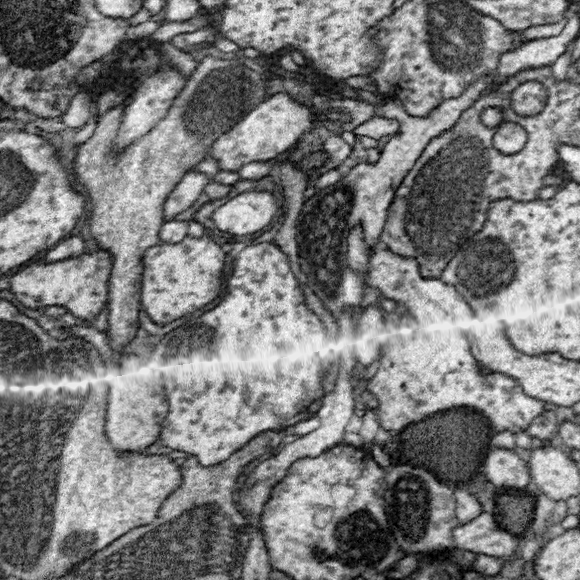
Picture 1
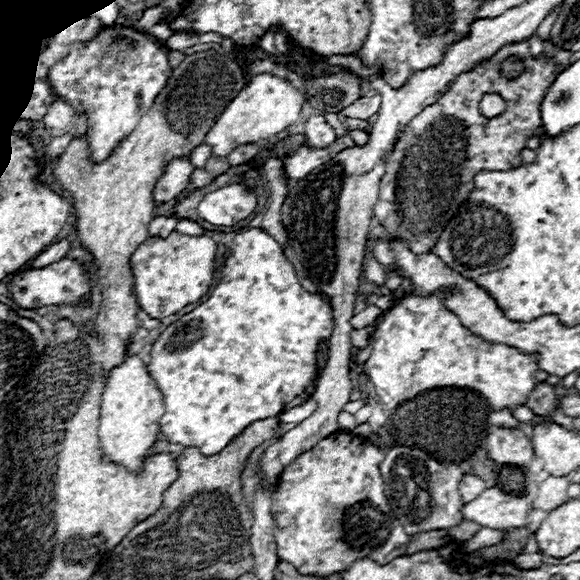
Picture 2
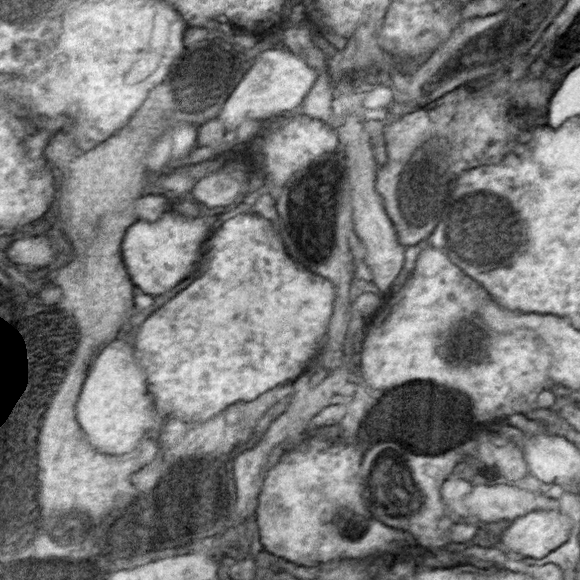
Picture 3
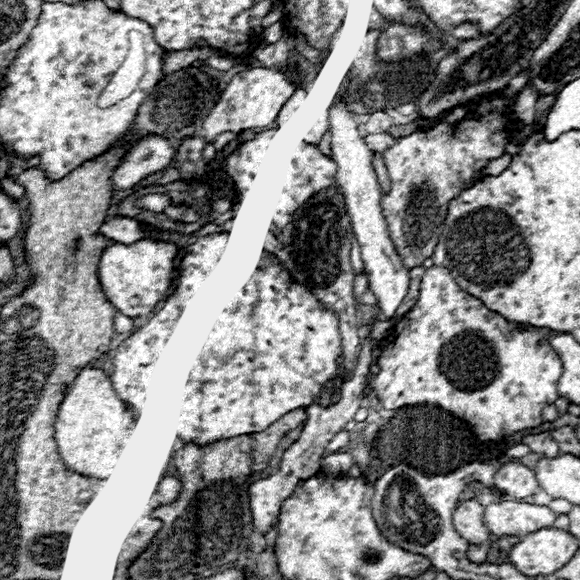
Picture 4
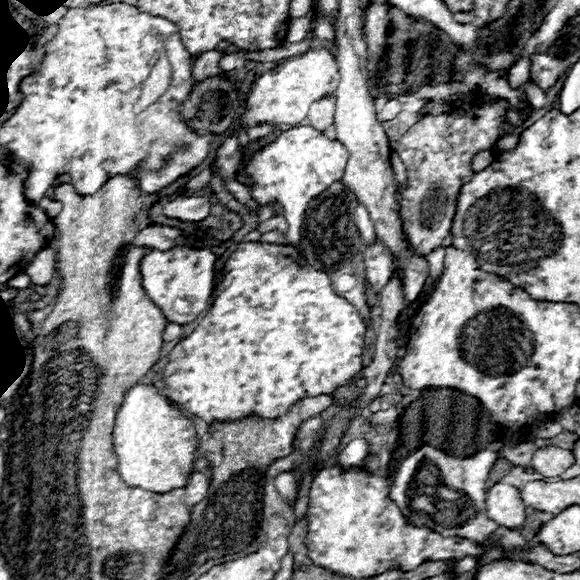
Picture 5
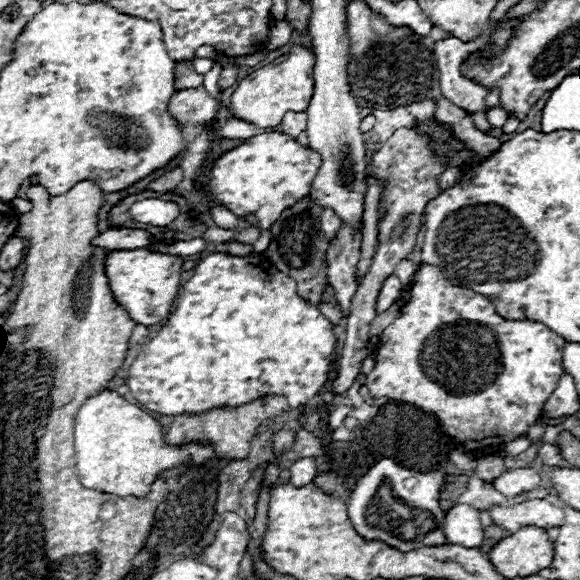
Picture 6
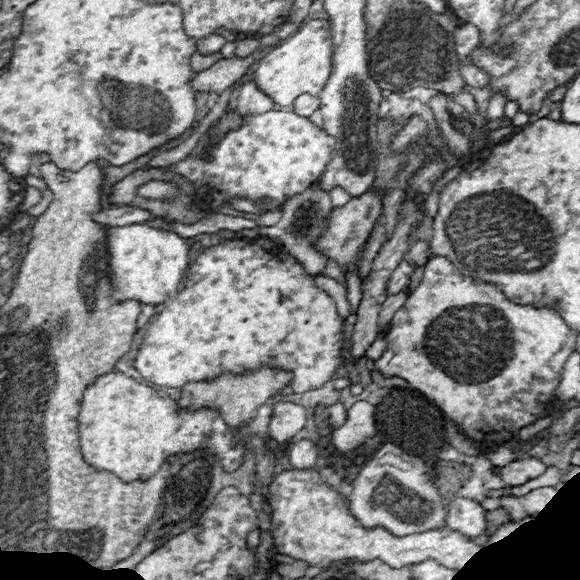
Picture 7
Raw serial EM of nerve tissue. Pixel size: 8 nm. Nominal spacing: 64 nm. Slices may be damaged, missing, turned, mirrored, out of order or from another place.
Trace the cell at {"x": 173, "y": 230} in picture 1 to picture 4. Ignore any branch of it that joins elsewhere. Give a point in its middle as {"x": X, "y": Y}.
{"x": 127, "y": 231}

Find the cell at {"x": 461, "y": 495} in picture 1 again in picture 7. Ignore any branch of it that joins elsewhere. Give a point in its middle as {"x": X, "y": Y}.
{"x": 467, "y": 517}

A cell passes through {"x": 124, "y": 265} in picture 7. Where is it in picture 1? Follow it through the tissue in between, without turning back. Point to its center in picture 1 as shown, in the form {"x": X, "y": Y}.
{"x": 178, "y": 279}

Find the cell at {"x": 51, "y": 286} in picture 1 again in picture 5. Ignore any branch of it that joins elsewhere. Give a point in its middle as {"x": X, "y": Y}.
{"x": 41, "y": 269}

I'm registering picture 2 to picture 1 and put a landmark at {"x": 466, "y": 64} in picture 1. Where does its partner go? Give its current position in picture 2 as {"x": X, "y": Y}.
{"x": 446, "y": 37}

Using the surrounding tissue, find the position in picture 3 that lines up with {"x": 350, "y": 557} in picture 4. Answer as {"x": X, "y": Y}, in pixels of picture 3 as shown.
{"x": 332, "y": 530}

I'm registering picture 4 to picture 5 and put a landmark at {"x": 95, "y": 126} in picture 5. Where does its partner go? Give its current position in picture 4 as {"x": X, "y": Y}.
{"x": 60, "y": 117}

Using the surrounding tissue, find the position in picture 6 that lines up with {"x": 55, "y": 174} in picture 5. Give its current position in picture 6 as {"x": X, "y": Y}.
{"x": 29, "y": 169}

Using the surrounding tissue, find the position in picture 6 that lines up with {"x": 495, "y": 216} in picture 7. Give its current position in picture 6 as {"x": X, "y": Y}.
{"x": 484, "y": 230}

